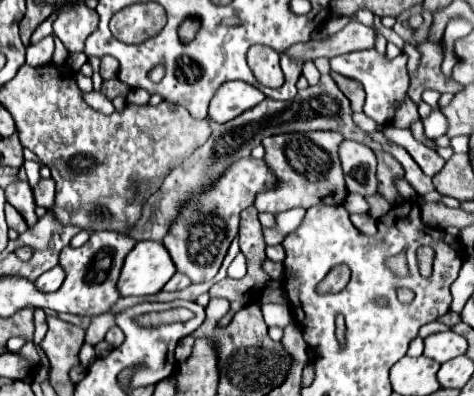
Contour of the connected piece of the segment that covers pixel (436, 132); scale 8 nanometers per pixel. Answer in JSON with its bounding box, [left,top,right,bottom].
[422,110,446,138]

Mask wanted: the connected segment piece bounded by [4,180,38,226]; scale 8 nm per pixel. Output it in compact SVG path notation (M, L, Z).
M16 180L12 184L8 184L4 188L6 192L6 200L24 216L24 220L28 222L28 226L32 226L38 218L34 214L34 196L32 196L32 188L28 182L22 182L22 180Z

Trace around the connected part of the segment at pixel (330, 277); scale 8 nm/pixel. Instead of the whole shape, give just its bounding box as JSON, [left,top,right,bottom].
[318,265,351,293]

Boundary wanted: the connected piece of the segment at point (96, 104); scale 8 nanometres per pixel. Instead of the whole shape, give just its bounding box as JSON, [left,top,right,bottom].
[84,92,114,114]

